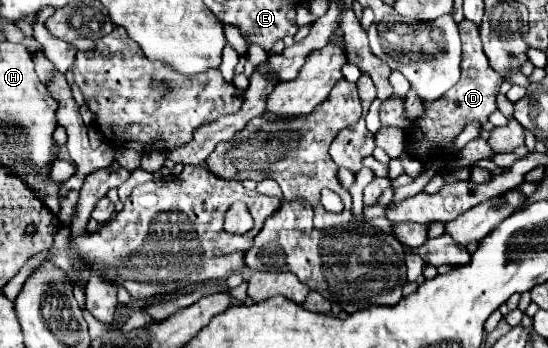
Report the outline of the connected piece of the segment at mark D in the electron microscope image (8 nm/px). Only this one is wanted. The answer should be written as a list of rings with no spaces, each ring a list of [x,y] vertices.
[[[462,20],[460,24],[460,38],[462,38],[462,76],[454,88],[450,88],[440,100],[432,100],[424,104],[424,114],[416,120],[410,120],[404,110],[404,98],[390,96],[380,106],[380,122],[382,126],[394,126],[404,130],[406,134],[406,154],[420,162],[430,162],[436,158],[450,158],[456,156],[460,150],[454,146],[456,136],[462,132],[462,128],[478,120],[482,124],[488,122],[488,116],[496,110],[496,94],[500,90],[500,84],[504,78],[494,72],[488,64],[488,58],[482,50],[478,26],[470,20]]]

